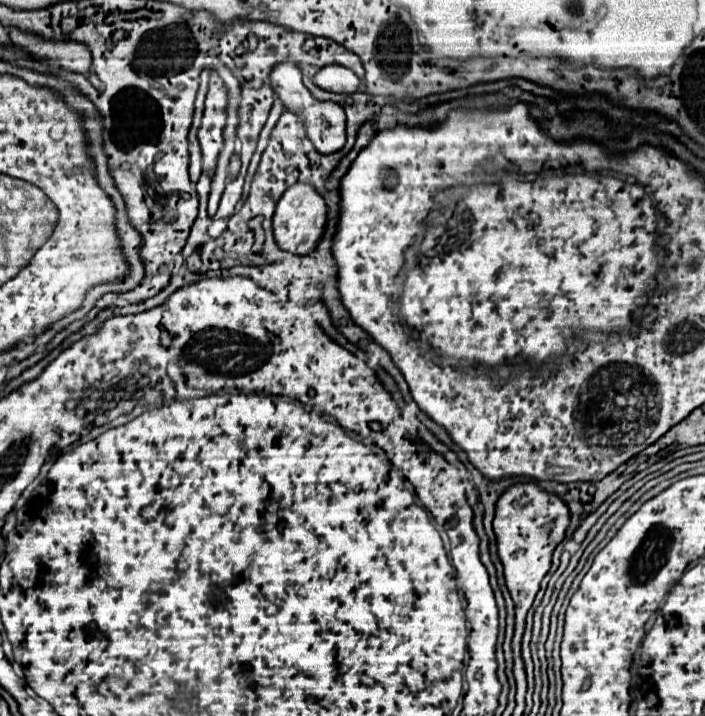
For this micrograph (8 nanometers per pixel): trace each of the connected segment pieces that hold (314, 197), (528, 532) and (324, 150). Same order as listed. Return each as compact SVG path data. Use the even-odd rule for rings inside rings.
M303 182L295 184L287 188L287 192L281 196L275 208L275 216L273 216L275 242L285 252L291 252L297 256L311 254L325 232L325 222L327 222L327 204L323 196L311 184L303 184Z
M533 482L513 484L497 500L493 530L497 534L499 558L505 568L505 582L515 602L515 614L517 614L515 644L521 644L525 616L539 592L543 576L551 568L553 550L565 538L569 518L571 518L571 512L567 504L557 494L549 494L541 490L539 486L535 486Z
M283 62L277 68L279 70L273 72L273 86L277 90L277 96L283 100L285 108L289 112L305 118L307 138L313 142L315 150L321 154L333 154L333 152L341 150L345 146L345 110L335 102L319 102L319 100L311 98L309 90L303 86L302 72L293 62Z

